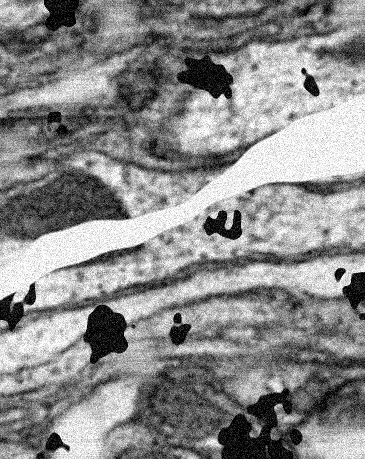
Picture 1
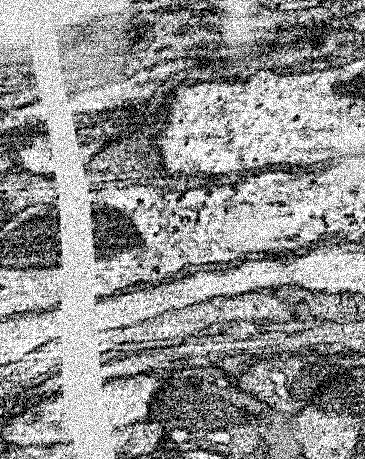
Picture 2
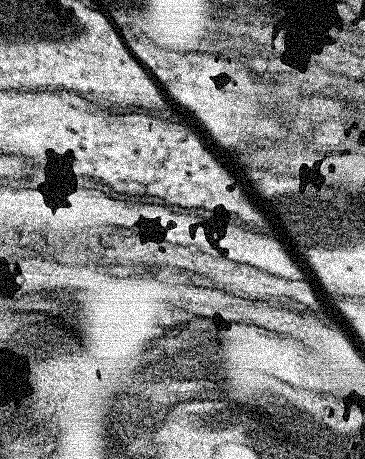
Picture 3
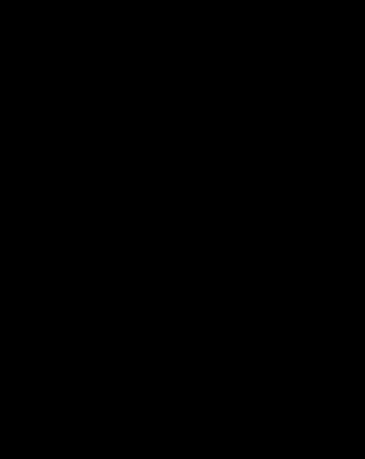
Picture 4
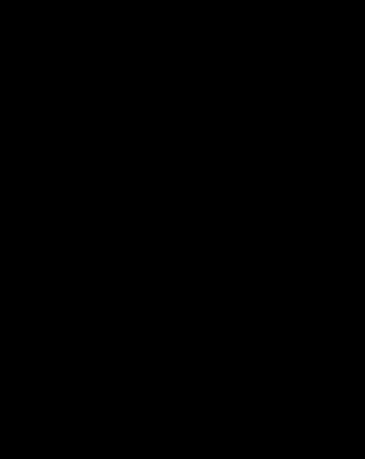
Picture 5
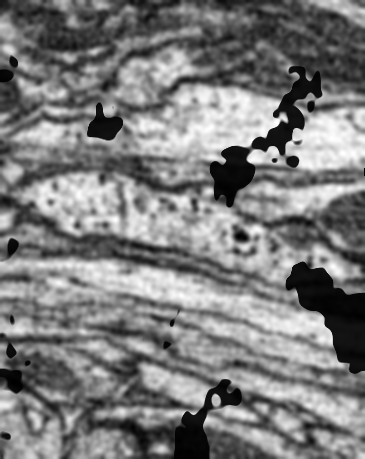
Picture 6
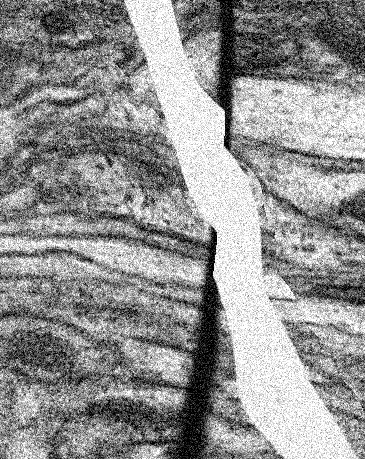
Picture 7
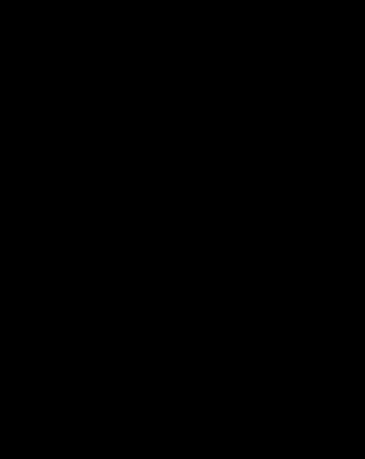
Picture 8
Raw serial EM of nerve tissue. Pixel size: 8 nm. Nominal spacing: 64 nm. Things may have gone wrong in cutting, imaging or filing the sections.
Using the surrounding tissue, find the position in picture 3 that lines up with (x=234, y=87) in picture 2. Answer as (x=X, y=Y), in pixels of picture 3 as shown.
(x=163, y=53)

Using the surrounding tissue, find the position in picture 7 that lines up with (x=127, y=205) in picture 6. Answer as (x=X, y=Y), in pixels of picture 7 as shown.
(x=133, y=187)

